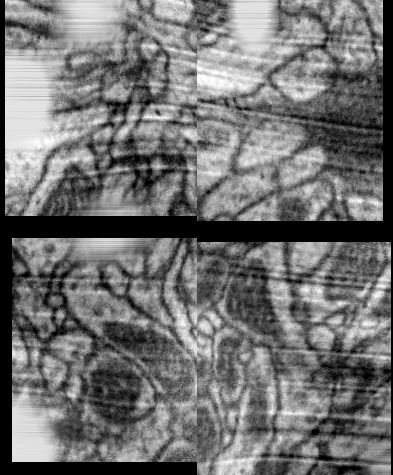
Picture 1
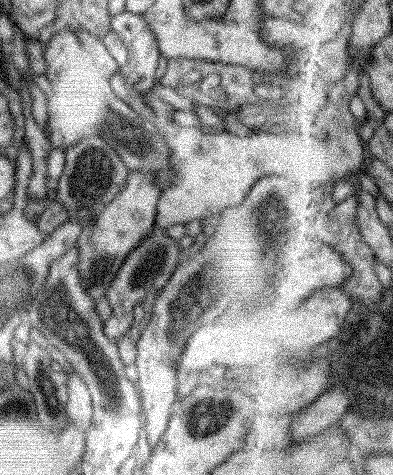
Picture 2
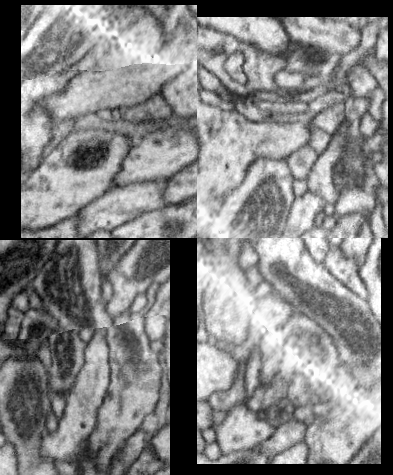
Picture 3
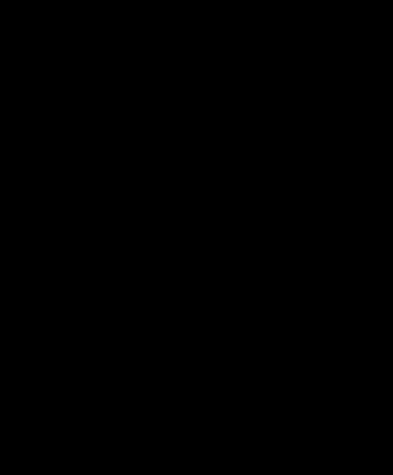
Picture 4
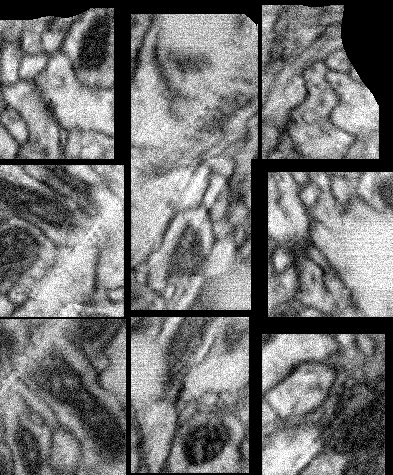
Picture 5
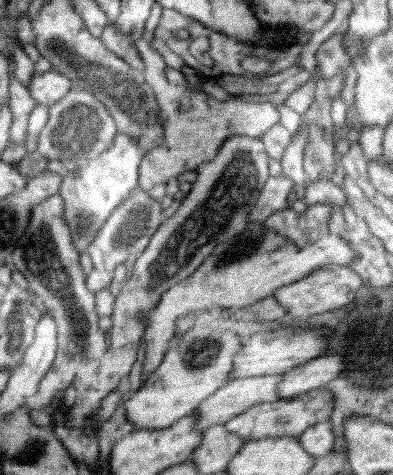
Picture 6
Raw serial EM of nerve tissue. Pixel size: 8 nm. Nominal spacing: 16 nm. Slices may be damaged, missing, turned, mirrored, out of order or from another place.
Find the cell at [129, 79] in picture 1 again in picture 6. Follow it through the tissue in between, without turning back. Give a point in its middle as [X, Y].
[299, 101]

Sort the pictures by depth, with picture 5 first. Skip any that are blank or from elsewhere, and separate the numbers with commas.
5, 2, 6, 3, 1

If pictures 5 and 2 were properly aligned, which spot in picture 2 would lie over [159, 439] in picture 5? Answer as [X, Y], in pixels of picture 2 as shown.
[158, 410]

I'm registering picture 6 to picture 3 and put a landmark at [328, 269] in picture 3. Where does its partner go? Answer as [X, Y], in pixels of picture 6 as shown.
[106, 43]

